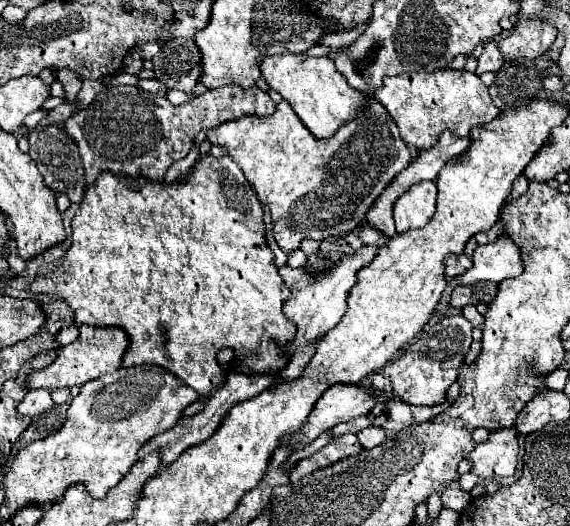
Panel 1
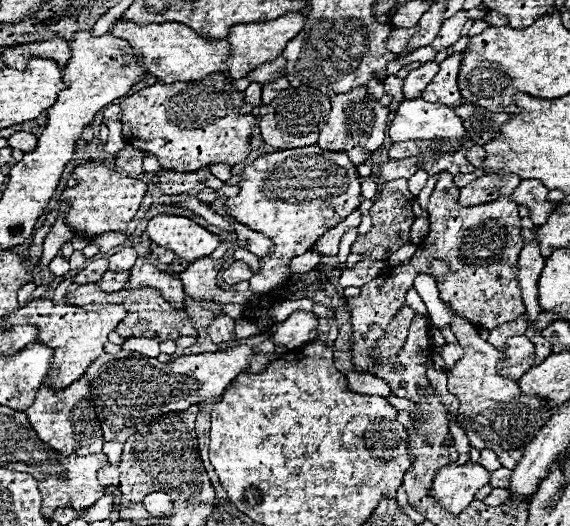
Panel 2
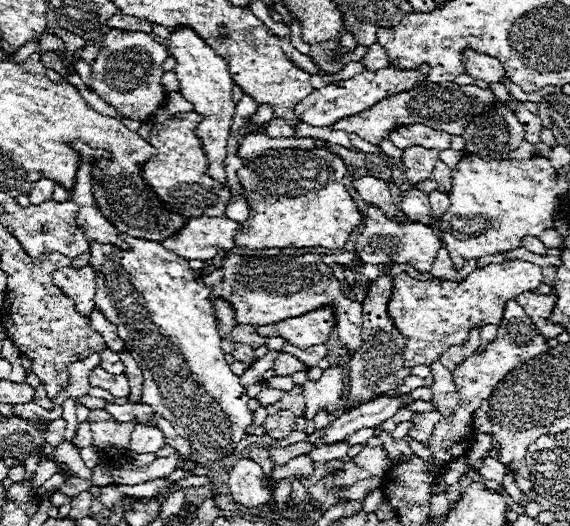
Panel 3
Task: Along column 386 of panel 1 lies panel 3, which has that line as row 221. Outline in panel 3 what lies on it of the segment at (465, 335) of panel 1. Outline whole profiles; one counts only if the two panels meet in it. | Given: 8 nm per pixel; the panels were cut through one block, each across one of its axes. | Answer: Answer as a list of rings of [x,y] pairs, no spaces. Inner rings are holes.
[[[368,204],[366,210],[362,212],[362,216],[364,216],[362,226],[352,232],[350,240],[344,246],[344,252],[350,250],[350,252],[358,254],[358,258],[360,258],[358,264],[394,262],[394,264],[410,264],[418,272],[430,272],[430,268],[432,268],[434,260],[436,260],[438,248],[442,248],[440,238],[432,232],[430,226],[424,226],[422,222],[402,224],[398,220],[390,220],[374,204]]]

